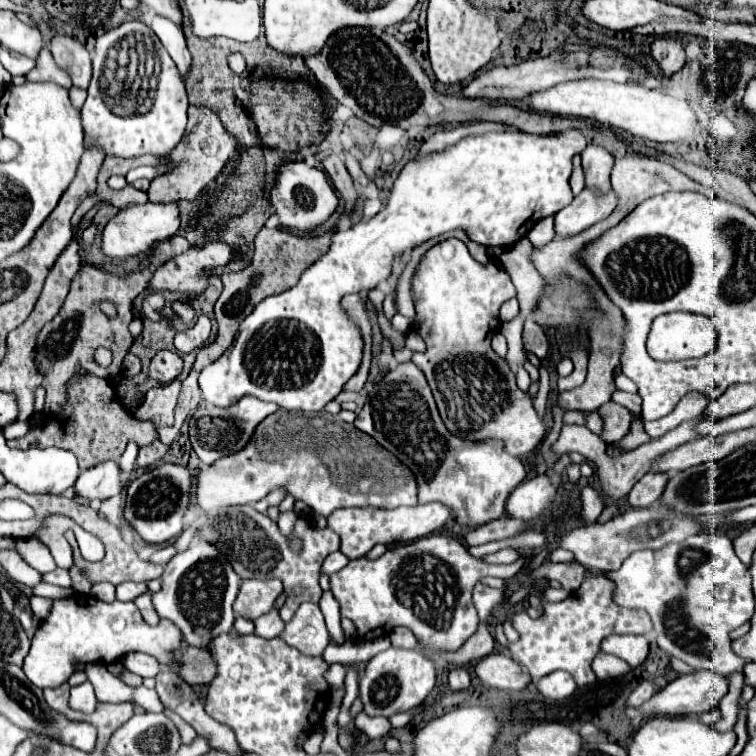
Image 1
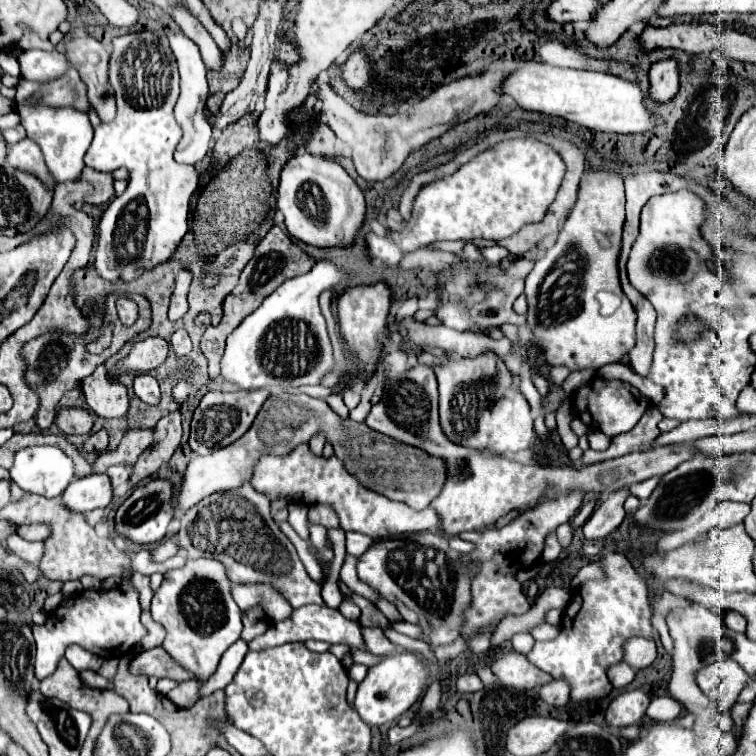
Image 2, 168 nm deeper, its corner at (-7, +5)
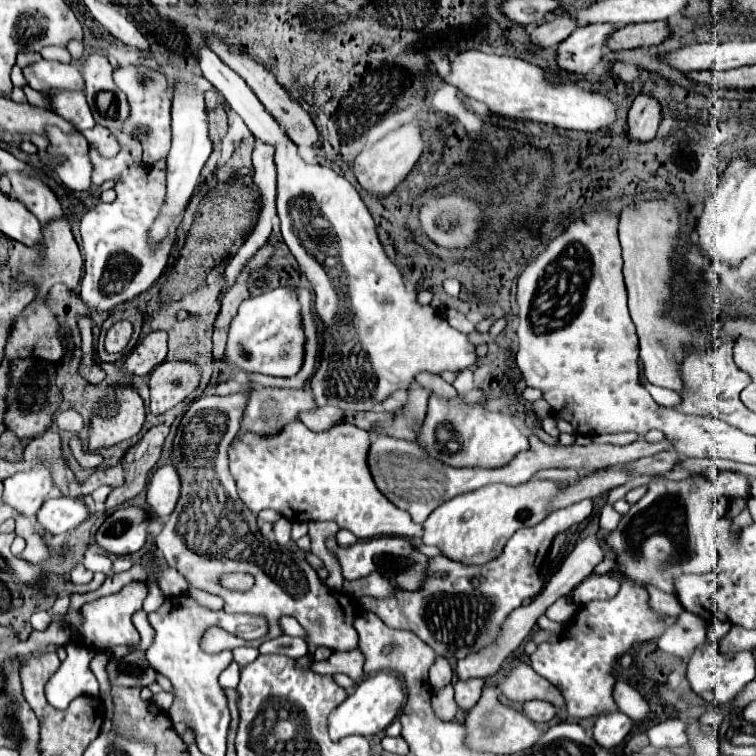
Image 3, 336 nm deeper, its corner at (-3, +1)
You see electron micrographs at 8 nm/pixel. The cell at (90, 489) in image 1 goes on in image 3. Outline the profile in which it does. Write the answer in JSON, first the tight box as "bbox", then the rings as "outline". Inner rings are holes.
{"bbox":[36,496,90,534],"outline":[[[58,496],[42,504],[42,508],[36,514],[36,520],[40,528],[44,528],[44,532],[64,534],[76,528],[78,524],[82,524],[88,516],[90,516],[90,510],[80,496],[78,498]]]}

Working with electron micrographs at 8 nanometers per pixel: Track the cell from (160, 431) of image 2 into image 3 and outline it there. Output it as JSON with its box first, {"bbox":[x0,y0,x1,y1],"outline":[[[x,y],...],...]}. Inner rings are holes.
{"bbox":[106,426,170,512],"outline":[[[152,426],[142,436],[142,440],[132,448],[134,458],[126,458],[126,482],[120,488],[114,488],[110,492],[110,496],[106,500],[108,512],[118,508],[120,504],[124,504],[126,500],[134,498],[136,494],[140,494],[146,488],[148,478],[150,478],[156,462],[160,460],[168,432],[170,432],[168,426]]]}

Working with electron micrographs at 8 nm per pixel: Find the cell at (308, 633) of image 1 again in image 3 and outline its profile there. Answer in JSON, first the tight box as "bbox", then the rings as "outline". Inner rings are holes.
{"bbox":[232,646,258,668],"outline":[[[248,646],[234,648],[234,650],[232,650],[232,654],[234,654],[234,660],[238,662],[238,666],[240,666],[240,668],[244,668],[246,664],[250,664],[250,662],[252,662],[252,660],[258,656],[258,650],[254,650],[250,656],[248,656],[248,650],[250,650]]]}

